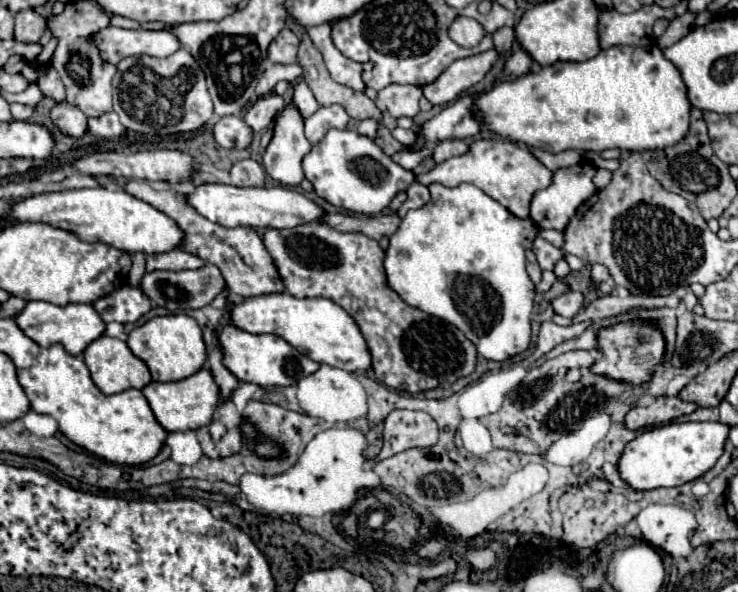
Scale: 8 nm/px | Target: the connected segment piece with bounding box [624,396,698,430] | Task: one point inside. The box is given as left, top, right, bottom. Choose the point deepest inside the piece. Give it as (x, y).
(662, 410)

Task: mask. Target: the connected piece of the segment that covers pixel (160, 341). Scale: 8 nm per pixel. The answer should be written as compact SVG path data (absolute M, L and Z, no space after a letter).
M186 314L154 316L142 326L136 326L128 336L128 348L146 362L154 382L184 380L198 372L206 362L206 344L198 322Z

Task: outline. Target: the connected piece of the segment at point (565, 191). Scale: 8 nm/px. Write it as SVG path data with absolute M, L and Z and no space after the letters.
M582 160L580 164L564 168L564 170L556 170L552 184L546 190L540 190L534 194L532 206L530 206L530 218L540 228L554 228L554 230L562 232L566 228L566 224L570 222L570 218L576 214L578 206L596 192L596 186L592 184L594 174L596 174L596 168L588 160Z

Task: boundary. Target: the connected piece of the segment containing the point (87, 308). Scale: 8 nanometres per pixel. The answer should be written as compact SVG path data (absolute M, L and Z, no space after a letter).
M30 300L26 302L24 310L16 316L18 328L32 338L40 346L52 346L52 344L62 344L64 350L72 356L80 354L90 342L102 336L104 332L104 322L100 322L100 316L96 310L92 310L90 304L66 304L66 306L54 306L44 300Z

